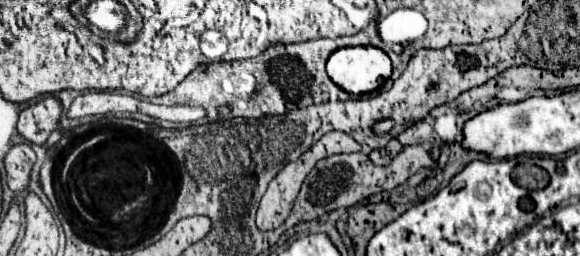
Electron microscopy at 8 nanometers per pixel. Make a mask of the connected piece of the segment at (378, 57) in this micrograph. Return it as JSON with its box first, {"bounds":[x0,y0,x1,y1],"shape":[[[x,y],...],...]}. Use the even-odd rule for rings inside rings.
{"bounds":[326,46,392,96],"shape":[[[350,46],[332,52],[326,72],[342,90],[360,96],[378,90],[390,78],[392,62],[376,46]]]}

